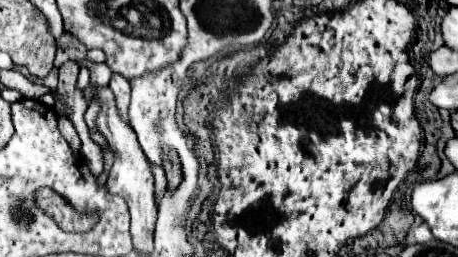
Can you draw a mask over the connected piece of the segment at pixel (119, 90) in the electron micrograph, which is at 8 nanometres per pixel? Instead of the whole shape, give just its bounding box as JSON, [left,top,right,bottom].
[109,73,130,124]

